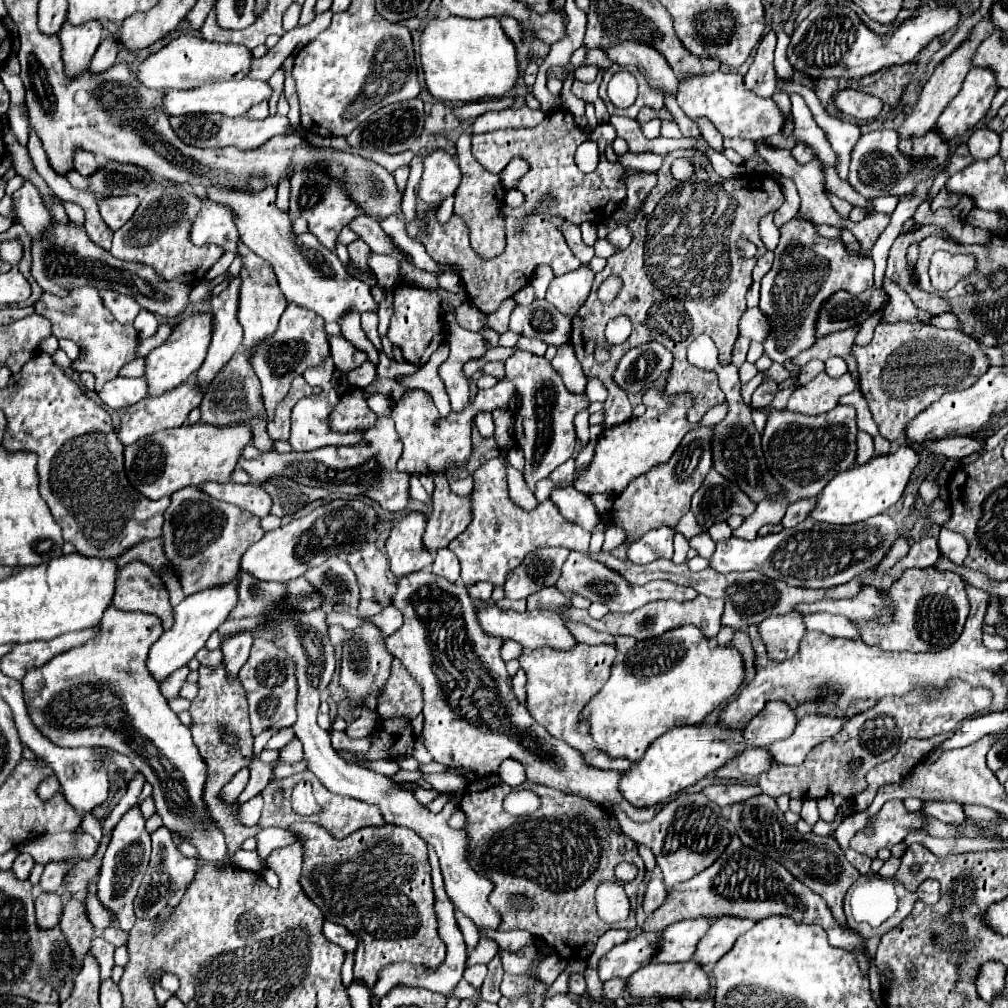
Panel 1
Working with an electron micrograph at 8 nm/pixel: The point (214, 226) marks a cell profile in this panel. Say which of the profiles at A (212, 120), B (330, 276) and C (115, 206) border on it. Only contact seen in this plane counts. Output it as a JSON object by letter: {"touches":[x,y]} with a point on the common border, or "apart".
{"A":"apart","B":{"touches":[233,213]},"C":"apart"}

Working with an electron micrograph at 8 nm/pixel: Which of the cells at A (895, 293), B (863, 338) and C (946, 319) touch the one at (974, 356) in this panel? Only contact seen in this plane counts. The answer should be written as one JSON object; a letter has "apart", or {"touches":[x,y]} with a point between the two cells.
{"A":{"touches":[904,320]},"B":{"touches":[871,338]},"C":{"touches":[940,327]}}

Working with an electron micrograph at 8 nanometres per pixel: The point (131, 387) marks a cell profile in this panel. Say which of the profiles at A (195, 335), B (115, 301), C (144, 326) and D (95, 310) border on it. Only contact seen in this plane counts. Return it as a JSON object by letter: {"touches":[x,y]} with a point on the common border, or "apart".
{"A":{"touches":[146,385]},"B":"apart","C":"apart","D":{"touches":[107,381]}}

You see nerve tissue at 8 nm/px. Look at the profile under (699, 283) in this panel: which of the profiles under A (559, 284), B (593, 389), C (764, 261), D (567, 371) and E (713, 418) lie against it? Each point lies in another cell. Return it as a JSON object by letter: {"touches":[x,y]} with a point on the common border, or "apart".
{"A":{"touches":[588,293]},"B":{"touches":[597,378]},"C":{"touches":[752,272]},"D":{"touches":[578,360]},"E":{"touches":[708,410]}}

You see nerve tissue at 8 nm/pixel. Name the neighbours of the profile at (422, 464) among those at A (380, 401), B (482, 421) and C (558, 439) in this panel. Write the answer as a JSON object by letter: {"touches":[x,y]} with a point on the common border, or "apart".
{"A":{"touches":[390,407]},"B":{"touches":[480,413]},"C":{"touches":[511,383]}}

